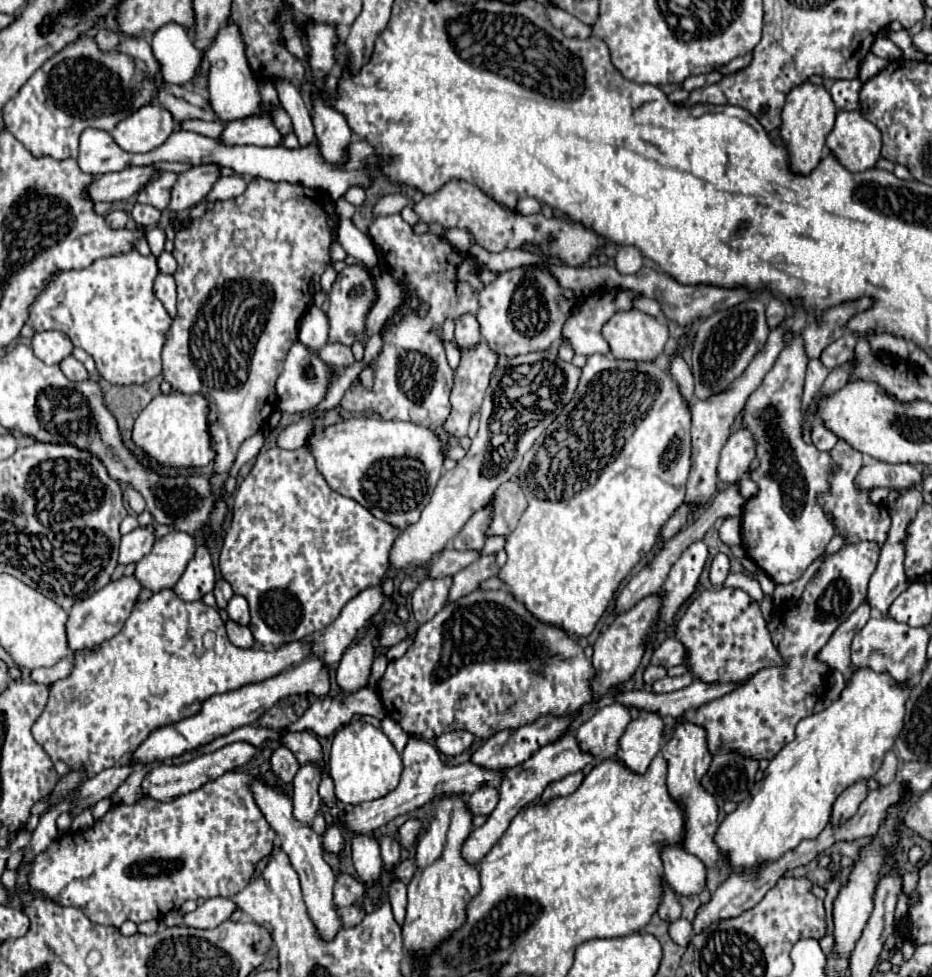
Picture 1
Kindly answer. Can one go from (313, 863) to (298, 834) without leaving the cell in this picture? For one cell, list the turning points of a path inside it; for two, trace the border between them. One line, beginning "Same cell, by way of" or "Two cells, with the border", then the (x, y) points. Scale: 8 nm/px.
Same cell, by way of (310, 855)

